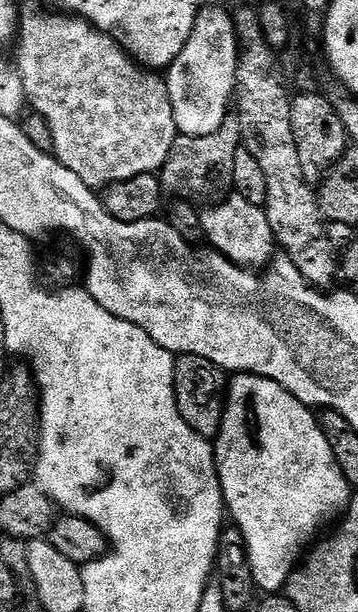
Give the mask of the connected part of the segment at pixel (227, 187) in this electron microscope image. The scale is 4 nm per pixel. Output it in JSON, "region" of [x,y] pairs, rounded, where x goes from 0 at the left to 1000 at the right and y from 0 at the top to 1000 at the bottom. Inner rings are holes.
{"region":[[[634,190],[626,203],[615,203],[615,209],[603,209],[587,222],[506,221],[480,235],[480,248],[469,248],[469,261],[447,279],[455,312],[466,319],[486,317],[475,320],[489,325],[528,327],[545,333],[575,333],[640,319],[654,302],[648,261],[659,261],[659,248],[673,243],[676,211],[659,190]]]}

